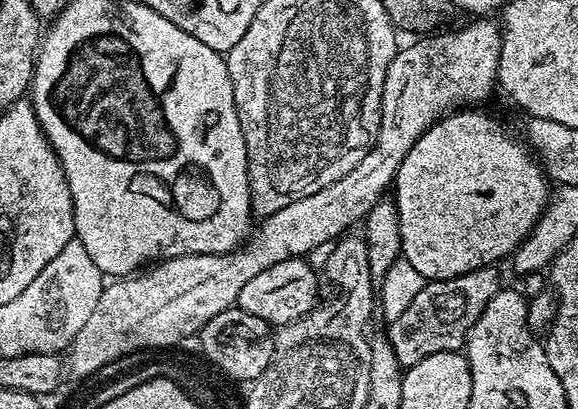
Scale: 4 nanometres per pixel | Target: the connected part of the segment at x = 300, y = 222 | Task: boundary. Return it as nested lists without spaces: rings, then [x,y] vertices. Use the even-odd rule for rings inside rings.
[[[482,17],[473,21],[452,33],[440,33],[436,37],[426,37],[423,41],[418,41],[415,45],[403,44],[399,48],[398,53],[392,59],[392,63],[388,63],[388,75],[384,75],[384,95],[382,96],[382,114],[380,115],[380,127],[378,128],[378,134],[374,140],[374,144],[370,146],[370,150],[364,155],[364,159],[359,163],[352,171],[348,171],[348,175],[344,175],[344,179],[340,179],[336,183],[328,183],[328,187],[324,187],[320,191],[316,191],[316,195],[308,195],[304,199],[296,199],[296,203],[288,203],[288,207],[280,207],[280,211],[276,211],[270,217],[261,218],[260,224],[257,226],[256,232],[237,249],[233,249],[231,253],[209,253],[208,255],[184,255],[183,257],[167,257],[159,260],[151,273],[143,272],[141,275],[131,275],[121,279],[114,279],[109,282],[103,288],[100,295],[100,303],[96,303],[96,308],[92,311],[91,317],[88,319],[88,323],[84,323],[84,327],[80,327],[80,331],[74,336],[73,341],[68,346],[68,354],[70,353],[70,361],[68,357],[68,373],[74,377],[90,377],[93,373],[101,371],[105,365],[110,365],[113,361],[118,361],[121,357],[126,357],[129,353],[138,353],[141,349],[166,349],[169,345],[178,345],[185,337],[190,337],[197,334],[206,324],[213,319],[216,315],[220,315],[220,311],[231,308],[237,302],[240,291],[243,290],[244,285],[248,283],[250,279],[255,278],[262,271],[267,271],[273,264],[280,263],[282,260],[292,260],[294,258],[305,258],[312,251],[316,251],[316,247],[321,245],[329,246],[331,243],[337,242],[339,238],[343,236],[354,224],[361,222],[372,207],[383,200],[387,196],[386,188],[395,184],[398,176],[398,168],[400,163],[404,163],[404,159],[408,155],[408,151],[412,151],[412,147],[416,143],[416,139],[420,139],[420,135],[424,135],[424,131],[428,131],[430,127],[436,124],[440,118],[445,117],[446,114],[455,112],[463,107],[474,107],[483,104],[482,101],[486,100],[490,95],[490,90],[497,86],[498,67],[500,51],[502,50],[502,32],[499,24],[492,19]]]

